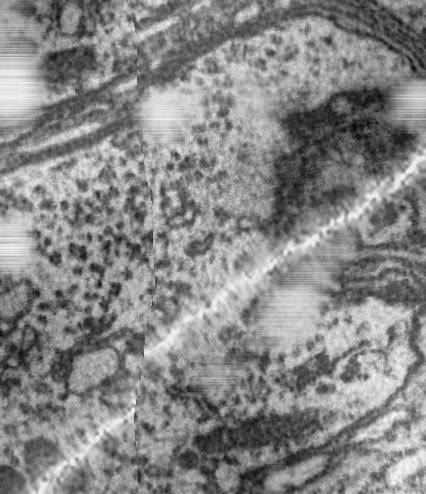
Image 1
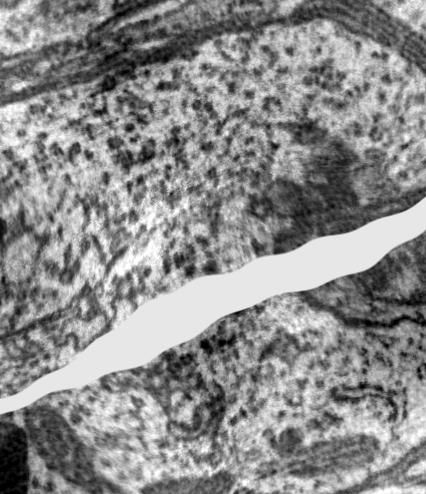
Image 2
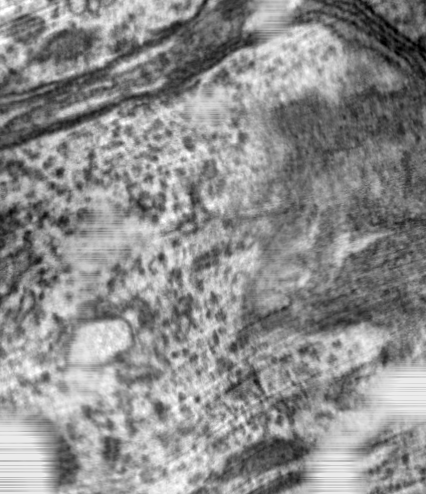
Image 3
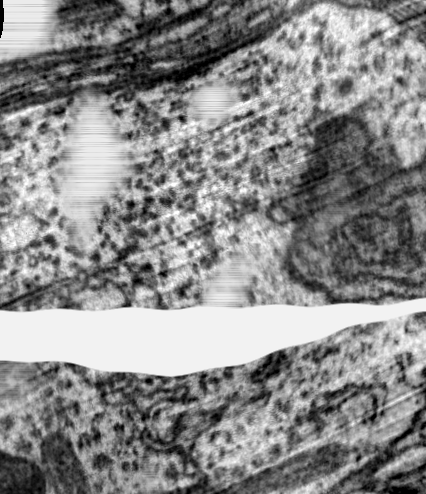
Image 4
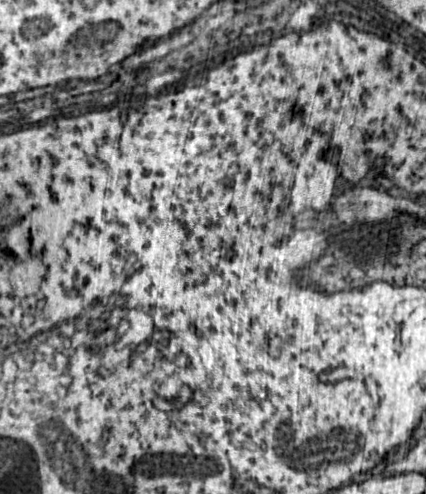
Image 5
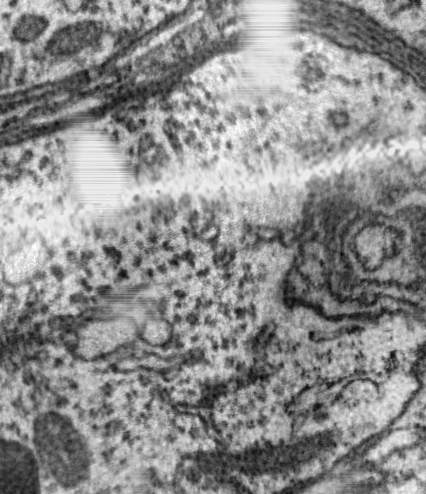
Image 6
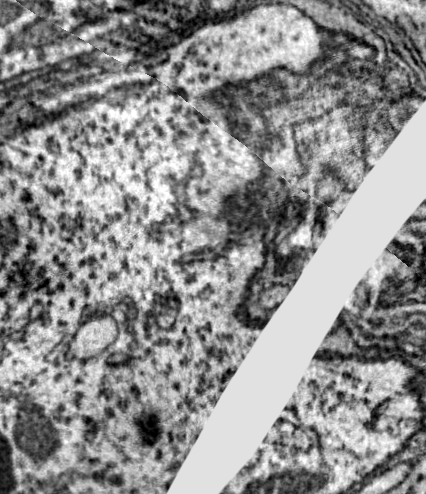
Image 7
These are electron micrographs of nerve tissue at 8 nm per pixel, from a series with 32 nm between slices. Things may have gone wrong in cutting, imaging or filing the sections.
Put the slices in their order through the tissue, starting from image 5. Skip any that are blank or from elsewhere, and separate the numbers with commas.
5, 2, 4, 6, 1, 3, 7

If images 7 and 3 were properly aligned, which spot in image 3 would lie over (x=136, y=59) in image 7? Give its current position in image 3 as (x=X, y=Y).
(x=164, y=86)

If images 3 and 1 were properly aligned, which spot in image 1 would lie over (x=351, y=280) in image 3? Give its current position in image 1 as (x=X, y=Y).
(x=360, y=254)

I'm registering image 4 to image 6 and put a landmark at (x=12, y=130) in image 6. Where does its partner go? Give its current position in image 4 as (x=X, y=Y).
(x=11, y=97)

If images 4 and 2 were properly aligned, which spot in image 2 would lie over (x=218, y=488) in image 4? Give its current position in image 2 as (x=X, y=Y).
(x=240, y=473)

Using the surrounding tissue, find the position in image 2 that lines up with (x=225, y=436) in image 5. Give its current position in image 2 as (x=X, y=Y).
(x=232, y=450)

